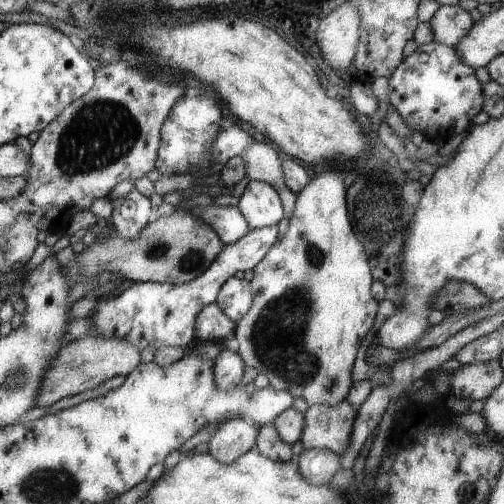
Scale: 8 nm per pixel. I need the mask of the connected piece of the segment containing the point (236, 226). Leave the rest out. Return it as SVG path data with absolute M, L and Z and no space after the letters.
M208 205L194 207L190 212L217 231L221 241L226 245L240 240L251 229L246 217L237 206Z

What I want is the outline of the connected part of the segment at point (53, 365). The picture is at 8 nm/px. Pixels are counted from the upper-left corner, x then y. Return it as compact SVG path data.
M90 332L80 339L65 343L57 357L49 364L49 370L41 382L40 393L37 394L36 406L46 408L61 398L68 398L80 392L89 391L109 378L118 375L128 376L141 364L140 350L125 343L116 337L102 337L97 333Z

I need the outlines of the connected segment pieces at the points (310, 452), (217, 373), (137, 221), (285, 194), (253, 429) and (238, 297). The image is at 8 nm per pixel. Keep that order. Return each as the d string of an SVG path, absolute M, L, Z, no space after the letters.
M304 449L295 461L302 476L314 485L328 484L336 471L342 468L338 454L328 449Z
M229 349L221 350L213 360L214 376L218 388L222 391L231 391L238 387L244 374L244 360L237 352Z
M136 189L122 198L112 200L113 211L110 216L114 228L122 238L133 239L149 223L150 199Z
M254 140L242 156L246 159L249 180L270 183L276 188L284 203L285 216L289 219L294 212L297 195L286 186L280 154L270 145Z
M232 417L229 420L224 420L214 436L211 437L208 443L208 452L221 463L230 464L248 451L256 449L258 433L258 426L247 419Z
M230 277L220 290L216 304L235 322L241 320L253 306L255 292L245 279Z

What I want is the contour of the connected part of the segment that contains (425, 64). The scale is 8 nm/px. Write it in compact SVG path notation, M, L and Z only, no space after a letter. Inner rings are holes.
M436 41L417 46L416 50L402 59L402 64L397 66L394 74L391 74L387 93L391 107L395 108L404 122L412 131L423 134L423 138L441 144L446 139L460 132L464 132L470 124L470 118L483 109L483 86L476 80L474 69L457 54L453 46L443 45Z

